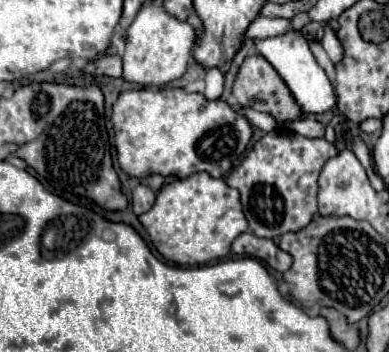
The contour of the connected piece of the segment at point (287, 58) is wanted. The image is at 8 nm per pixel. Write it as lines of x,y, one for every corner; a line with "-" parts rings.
289,30
281,36
257,40
255,48
261,56
265,56
273,64
273,68
285,80
285,84
289,86
291,94
295,96
297,104
301,106
301,110
305,114
321,114
321,112
329,112
337,106
337,92
335,92
331,80
327,78
325,70
317,64
307,38
299,30

